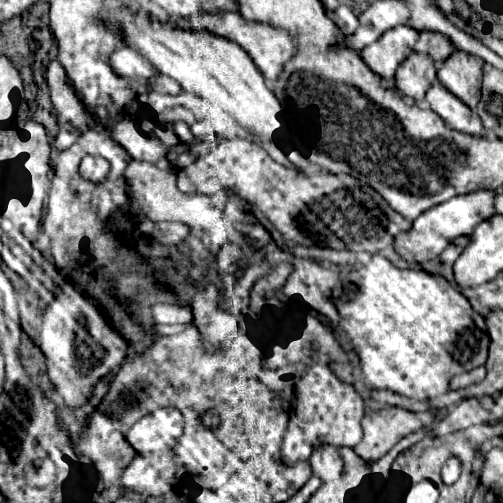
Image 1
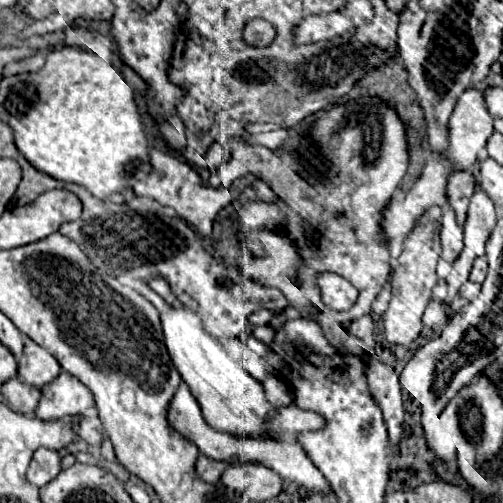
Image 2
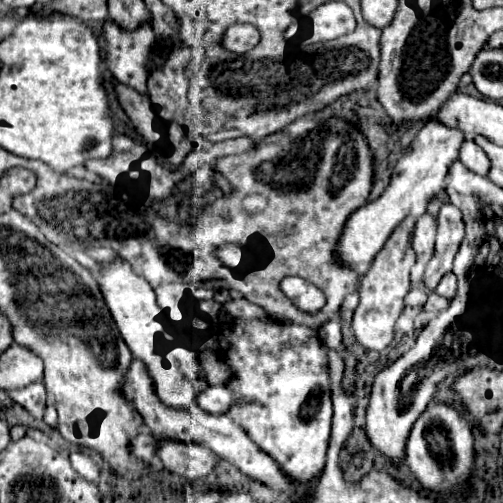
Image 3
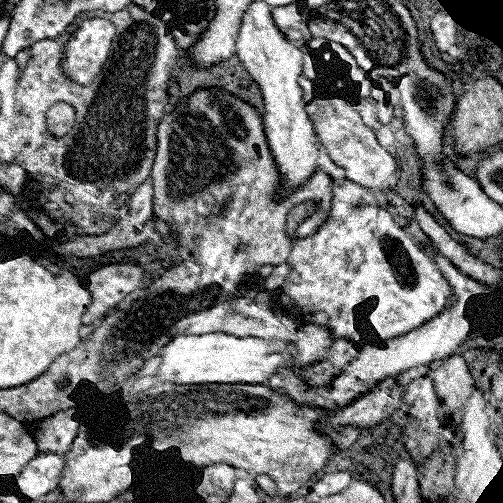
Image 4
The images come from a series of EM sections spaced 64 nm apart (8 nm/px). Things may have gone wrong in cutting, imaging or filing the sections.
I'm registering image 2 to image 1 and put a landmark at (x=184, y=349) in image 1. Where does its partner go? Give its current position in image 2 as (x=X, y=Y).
(x=275, y=106)

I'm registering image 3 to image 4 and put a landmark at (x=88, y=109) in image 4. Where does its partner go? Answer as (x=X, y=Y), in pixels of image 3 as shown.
(x=270, y=54)

